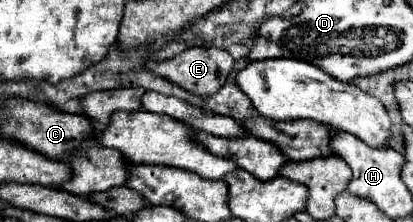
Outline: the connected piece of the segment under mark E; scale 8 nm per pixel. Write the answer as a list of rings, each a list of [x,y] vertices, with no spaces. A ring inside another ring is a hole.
[[[192,47],[192,49],[182,51],[178,57],[172,57],[166,61],[144,61],[142,63],[142,67],[150,69],[150,73],[154,73],[162,79],[168,79],[168,81],[176,83],[178,87],[182,87],[194,95],[200,95],[200,97],[214,95],[226,83],[226,77],[230,75],[232,65],[234,65],[232,55],[228,51],[216,49],[216,47]]]

